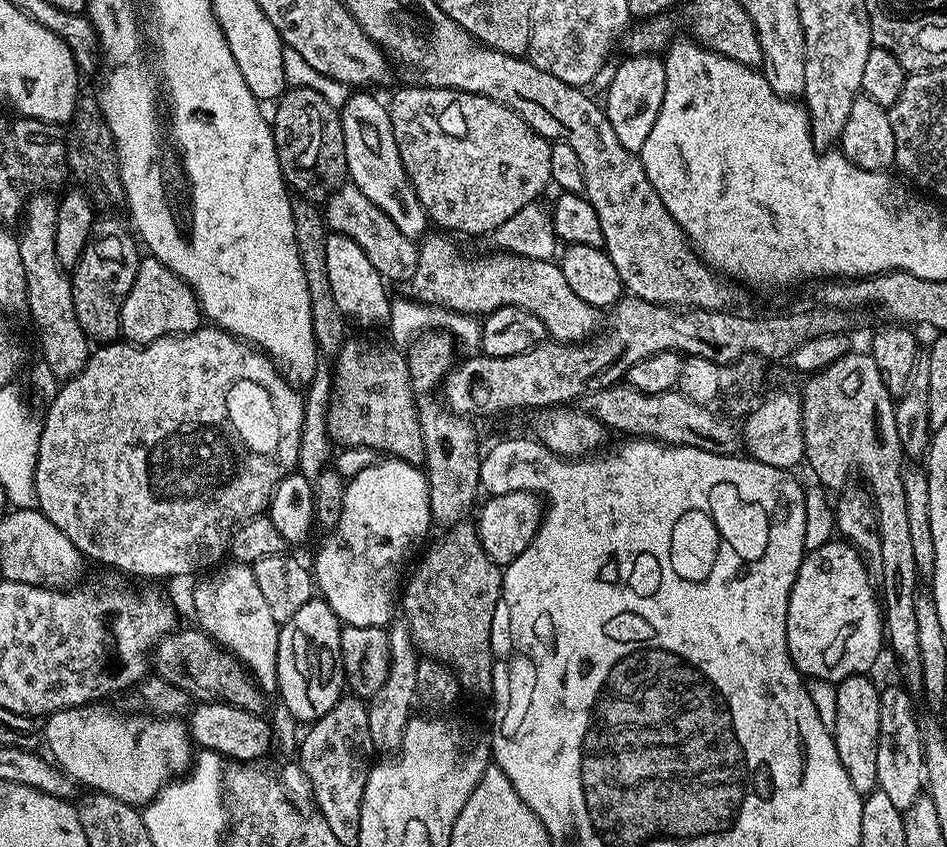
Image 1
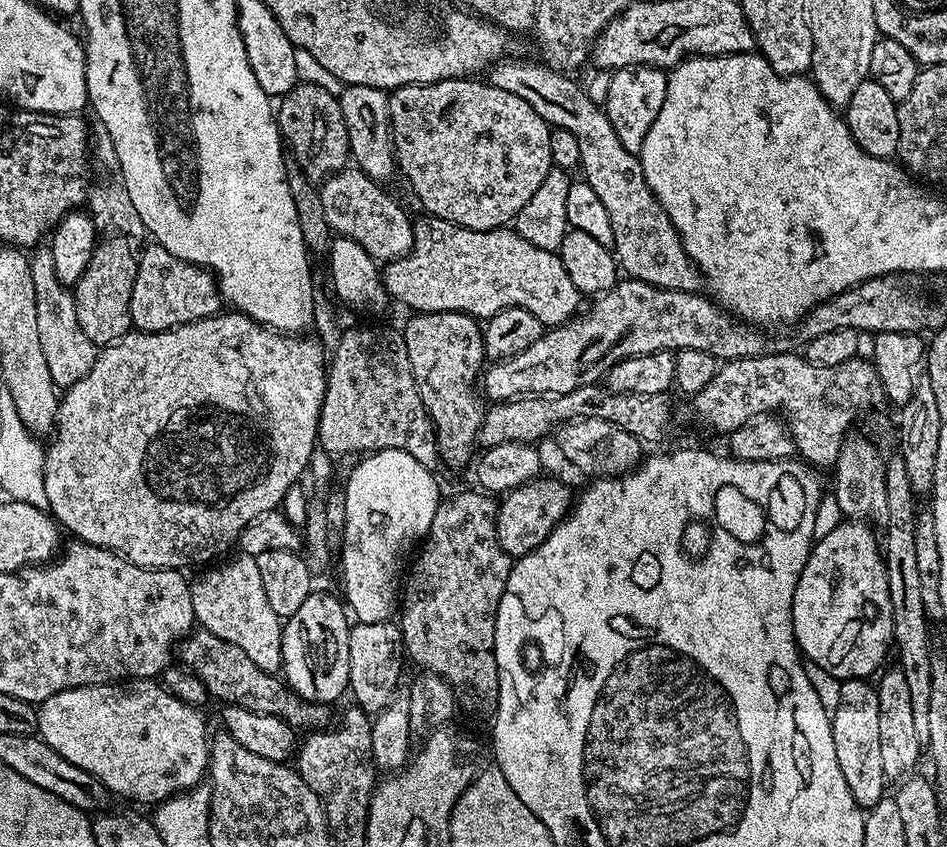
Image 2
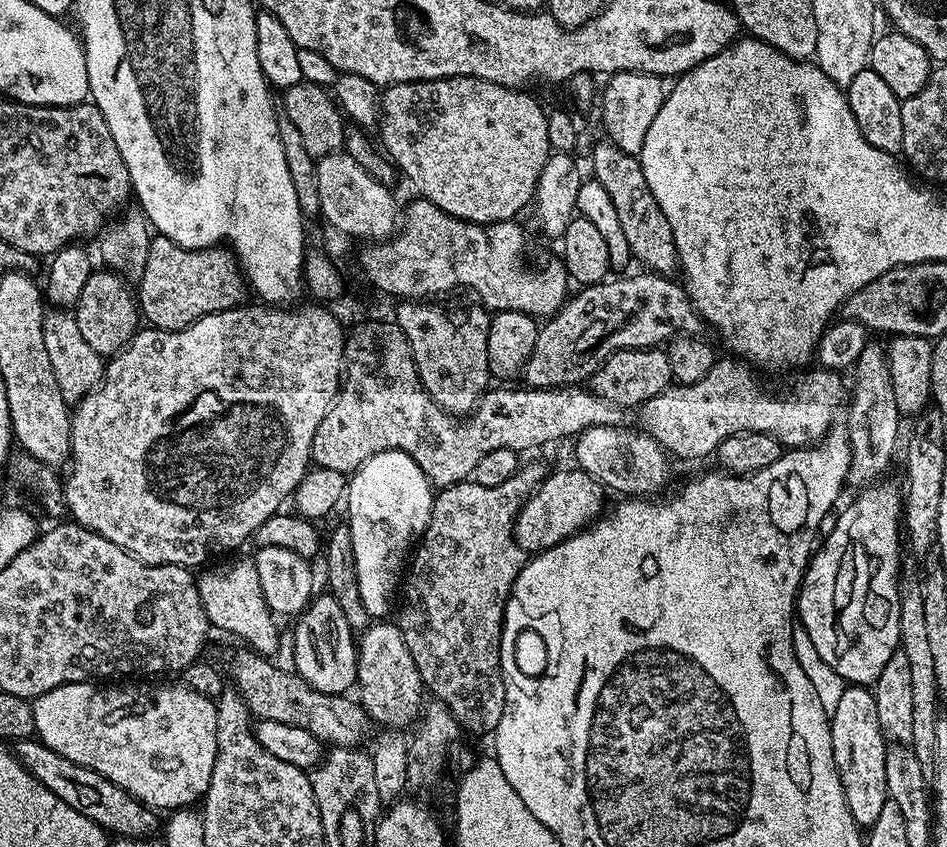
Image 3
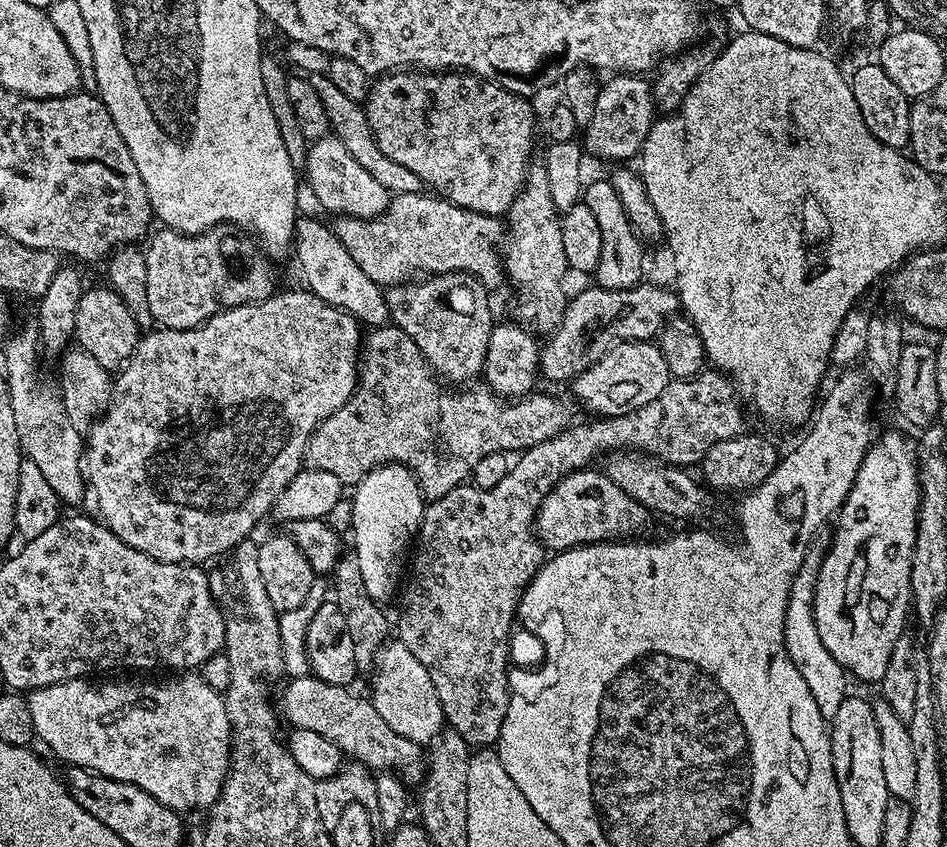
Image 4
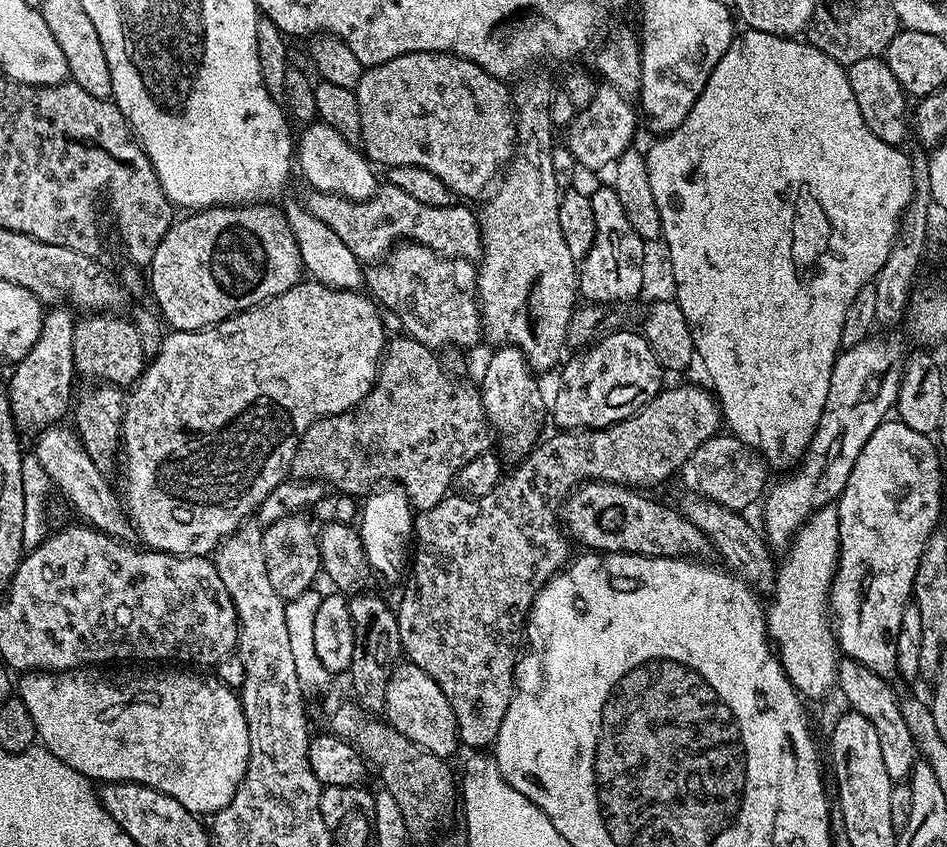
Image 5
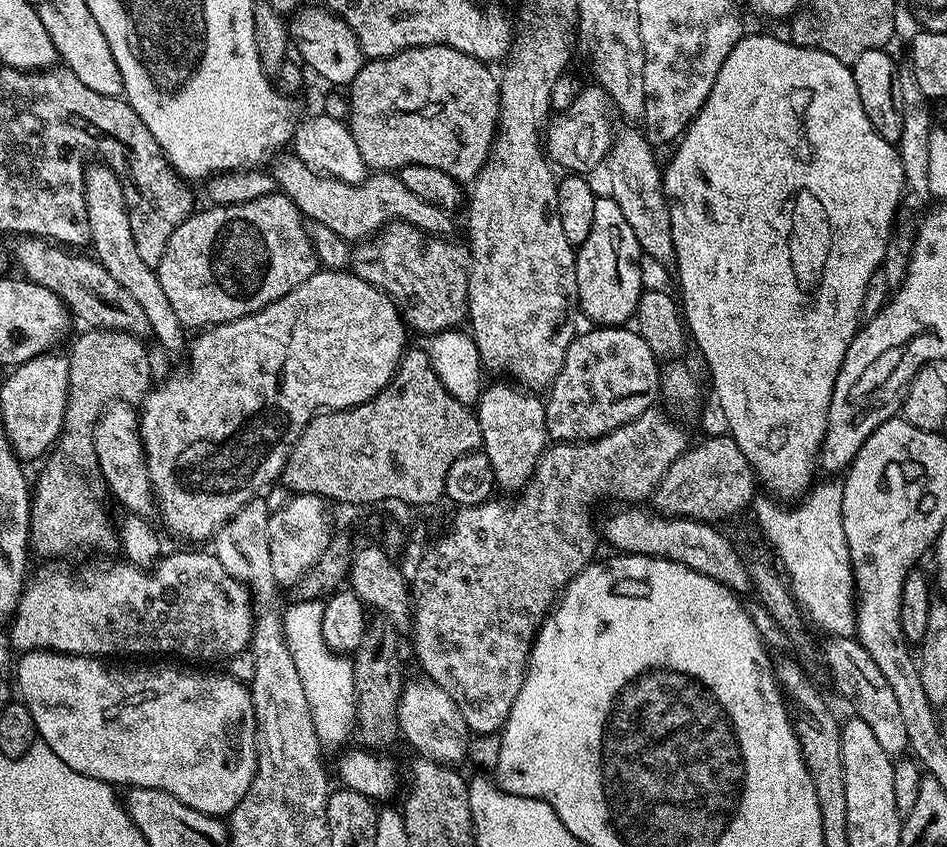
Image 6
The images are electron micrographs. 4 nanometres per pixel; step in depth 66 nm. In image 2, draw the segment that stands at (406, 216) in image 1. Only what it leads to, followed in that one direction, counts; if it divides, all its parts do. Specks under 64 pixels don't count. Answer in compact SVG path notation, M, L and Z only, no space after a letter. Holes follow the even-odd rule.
M344 86L339 95L342 118L348 131L348 151L355 167L374 181L385 182L397 171L396 150L392 147L392 123L388 109L389 93L374 86Z

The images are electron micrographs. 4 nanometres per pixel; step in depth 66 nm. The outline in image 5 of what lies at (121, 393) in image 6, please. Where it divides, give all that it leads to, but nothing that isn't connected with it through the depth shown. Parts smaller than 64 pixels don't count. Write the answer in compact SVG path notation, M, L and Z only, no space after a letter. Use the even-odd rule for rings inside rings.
M88 314L76 320L74 330L74 362L81 377L89 376L92 382L103 382L113 386L131 386L143 374L146 359L142 352L141 339L133 321L120 314Z

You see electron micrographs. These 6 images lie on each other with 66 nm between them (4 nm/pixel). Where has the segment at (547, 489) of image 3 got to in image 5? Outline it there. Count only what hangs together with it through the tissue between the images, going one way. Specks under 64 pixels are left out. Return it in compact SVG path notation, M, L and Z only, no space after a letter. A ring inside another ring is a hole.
M590 480L568 495L562 505L562 524L573 541L585 544L585 549L607 554L609 552L629 552L635 556L678 556L681 558L704 558L713 551L712 543L694 522L690 522L675 507L659 504L648 494L623 484L607 484L601 480Z

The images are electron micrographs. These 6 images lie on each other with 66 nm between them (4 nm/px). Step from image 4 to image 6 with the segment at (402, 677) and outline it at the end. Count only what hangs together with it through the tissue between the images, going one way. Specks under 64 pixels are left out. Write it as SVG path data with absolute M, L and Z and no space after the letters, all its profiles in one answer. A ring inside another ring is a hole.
M407 681L397 704L400 733L423 759L449 766L459 765L466 756L466 738L470 733L458 704L432 681Z

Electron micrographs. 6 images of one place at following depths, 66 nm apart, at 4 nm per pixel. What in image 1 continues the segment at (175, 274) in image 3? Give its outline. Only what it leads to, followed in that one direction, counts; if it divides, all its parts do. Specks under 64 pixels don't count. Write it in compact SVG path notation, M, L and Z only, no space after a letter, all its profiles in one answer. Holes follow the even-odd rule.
M148 254L138 266L134 286L122 302L120 330L125 341L134 344L149 344L163 336L175 336L185 332L195 332L202 324L200 301L191 285L171 272L161 260Z

